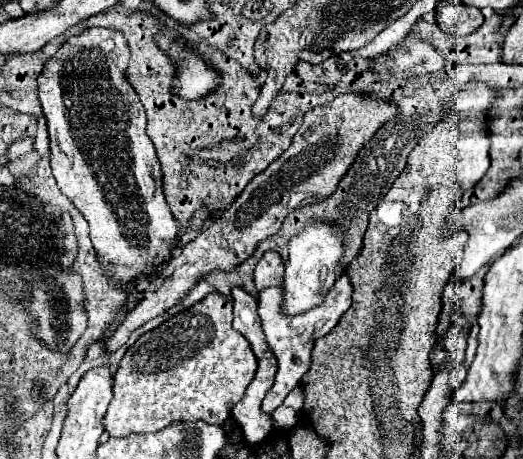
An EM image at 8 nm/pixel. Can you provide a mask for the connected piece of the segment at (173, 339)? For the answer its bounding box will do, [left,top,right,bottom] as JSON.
[103,293,257,437]

